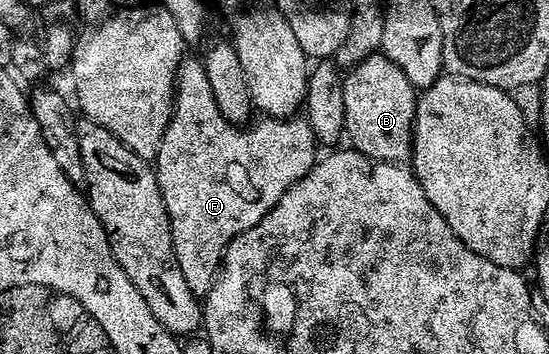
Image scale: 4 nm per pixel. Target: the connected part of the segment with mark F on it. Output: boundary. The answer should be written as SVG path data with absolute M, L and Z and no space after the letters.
M182 57L181 67L177 69L177 89L173 96L173 115L169 118L167 132L159 146L159 152L155 159L155 169L159 192L163 196L163 204L167 208L167 216L171 224L171 240L175 248L175 260L179 260L183 280L187 280L187 288L191 288L193 294L204 296L208 294L210 288L213 287L213 282L217 279L221 269L221 261L225 258L225 250L231 244L231 240L235 240L235 236L247 232L247 228L255 228L255 224L259 224L259 220L263 220L263 216L267 216L267 212L271 212L271 208L275 208L275 204L279 204L279 196L283 196L283 192L287 192L287 188L291 188L291 184L295 184L295 180L307 176L307 172L319 157L319 143L309 127L308 121L301 116L291 118L265 116L260 119L262 122L254 121L246 126L231 124L223 118L223 112L219 112L219 104L215 104L215 92L211 92L211 80L207 80L204 61L200 57L189 57Z

